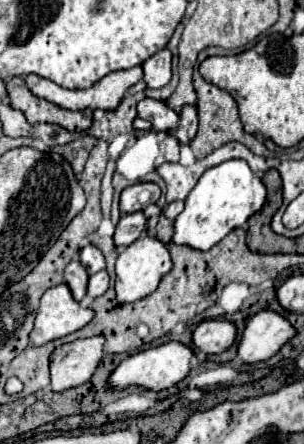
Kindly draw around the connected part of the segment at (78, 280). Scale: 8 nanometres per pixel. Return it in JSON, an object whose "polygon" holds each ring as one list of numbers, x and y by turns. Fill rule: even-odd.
{"polygon":[[73,259,65,267,65,283,69,285,69,289,77,301,81,301,87,295,87,281,89,281,89,275,87,275,85,267,81,265,79,259]]}

